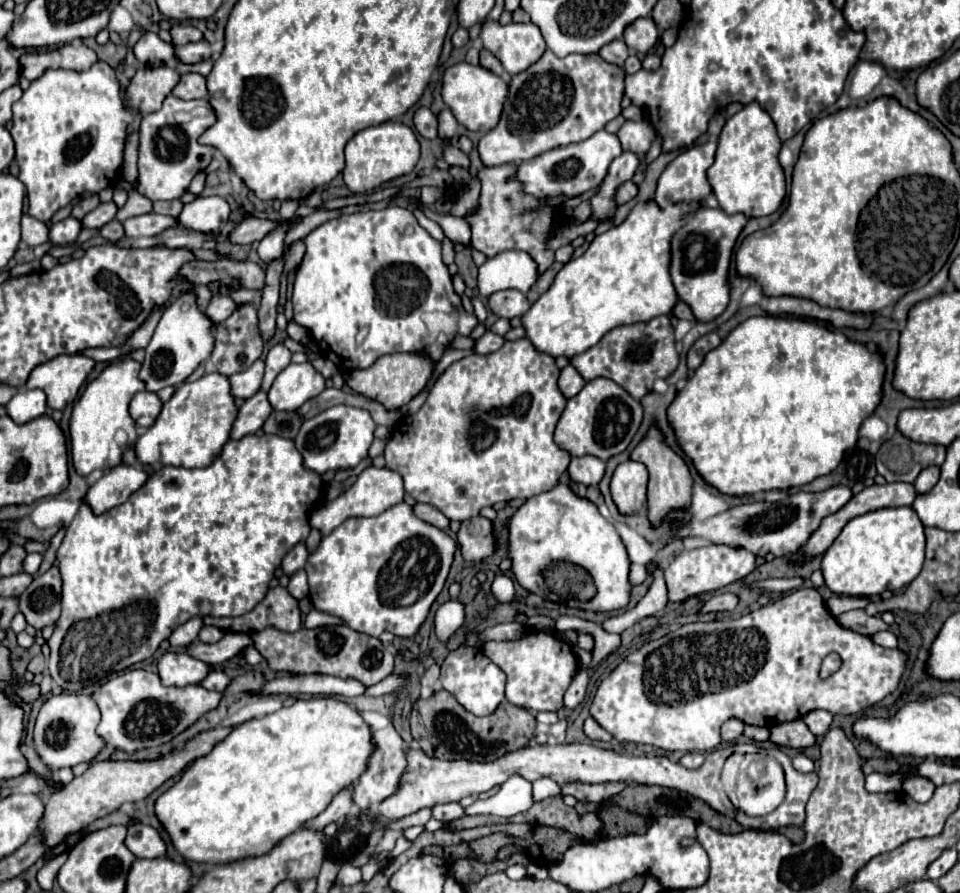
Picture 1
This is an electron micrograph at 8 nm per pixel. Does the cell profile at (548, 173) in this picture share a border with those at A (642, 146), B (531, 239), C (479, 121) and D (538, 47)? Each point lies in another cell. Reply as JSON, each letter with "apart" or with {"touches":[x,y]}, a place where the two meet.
{"A":{"touches":[619,142]},"B":{"touches":[522,186]},"C":"apart","D":"apart"}

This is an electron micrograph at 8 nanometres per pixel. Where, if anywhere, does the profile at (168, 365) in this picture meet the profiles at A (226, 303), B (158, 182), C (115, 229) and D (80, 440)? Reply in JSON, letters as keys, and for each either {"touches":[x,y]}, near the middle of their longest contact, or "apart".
{"A":{"touches":[210,317]},"B":"apart","C":"apart","D":{"touches":[141,378]}}

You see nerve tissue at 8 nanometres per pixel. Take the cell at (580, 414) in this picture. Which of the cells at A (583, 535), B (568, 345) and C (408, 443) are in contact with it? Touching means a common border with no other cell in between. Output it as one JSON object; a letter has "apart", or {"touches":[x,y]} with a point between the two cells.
{"A":"apart","B":"apart","C":{"touches":[554,432]}}

